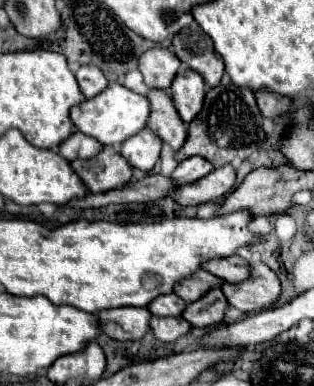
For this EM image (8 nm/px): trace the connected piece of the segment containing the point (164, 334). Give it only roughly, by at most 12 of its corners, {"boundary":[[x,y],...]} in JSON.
{"boundary":[[153,316],[151,332],[163,342],[175,342],[189,332],[181,316]]}

